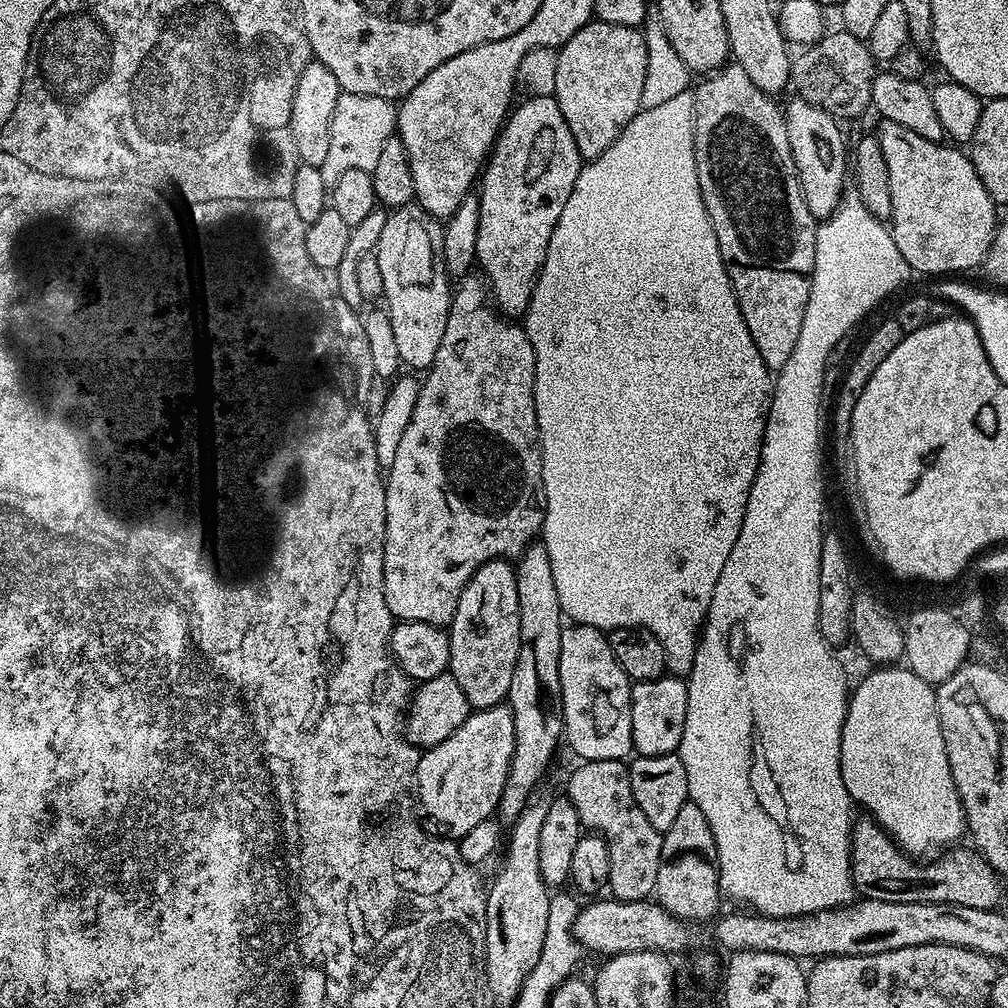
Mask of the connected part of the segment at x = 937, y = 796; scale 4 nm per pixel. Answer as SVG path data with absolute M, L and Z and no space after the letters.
M880 666L872 671L876 672L870 673L857 688L855 685L854 691L848 697L848 713L842 726L842 742L840 743L842 782L846 782L846 790L850 794L853 805L860 806L860 804L864 804L865 810L868 811L865 813L896 841L896 845L898 845L901 852L905 854L920 854L916 852L939 853L941 850L955 845L959 841L956 839L960 835L962 837L965 835L966 821L960 795L950 774L950 762L946 758L946 742L942 742L942 730L936 713L936 688L926 683L922 678L918 678L918 674L914 674L906 666Z

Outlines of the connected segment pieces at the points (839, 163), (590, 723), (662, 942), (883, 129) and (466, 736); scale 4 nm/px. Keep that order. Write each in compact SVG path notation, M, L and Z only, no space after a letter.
M793 98L783 105L786 138L790 138L790 154L796 163L798 182L802 186L802 198L810 206L810 214L823 222L834 214L844 197L844 179L850 176L850 147L844 141L844 132L836 117L810 102Z
M569 623L562 630L559 651L559 684L561 715L564 717L563 737L581 761L627 759L633 753L632 681L614 656L607 635L601 629L585 624Z
M596 898L593 904L584 904L581 907L580 912L576 915L576 921L572 927L572 933L576 941L580 943L581 949L587 950L588 948L592 952L602 952L603 957L617 956L623 952L663 952L665 954L673 954L672 952L680 952L683 948L688 948L692 944L692 932L693 929L689 926L689 923L685 920L678 919L677 916L672 916L668 911L659 904L655 899L649 898L647 900L618 900L615 898L607 898L608 900L598 900L602 898Z
M881 119L879 121L880 129L875 133L878 142L882 146L882 158L886 158L886 170L890 174L890 206L892 214L890 217L890 231L894 238L894 246L898 246L898 251L902 253L902 258L906 258L909 269L913 273L921 272L929 278L944 278L949 274L962 274L958 272L968 272L971 268L979 269L984 261L988 247L991 246L998 227L998 219L996 220L996 211L998 205L996 201L990 198L990 194L986 190L986 186L982 186L982 178L978 178L978 174L974 170L971 159L967 155L964 156L959 147L949 146L944 142L927 140L922 138L922 134L914 134L914 130L910 130L906 126L898 126L898 122L890 122Z
M507 703L496 704L493 708L473 711L466 718L466 722L462 722L462 726L458 726L458 730L450 734L450 738L438 742L438 746L427 749L421 755L414 773L414 788L416 784L421 806L448 831L445 833L449 837L464 836L466 830L478 826L478 822L489 819L497 811L502 790L506 786L506 778L510 774L515 737L512 709Z

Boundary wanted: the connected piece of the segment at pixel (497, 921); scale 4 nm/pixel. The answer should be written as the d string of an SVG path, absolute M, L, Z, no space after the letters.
M533 795L522 814L511 823L512 837L509 840L507 837L503 849L504 865L492 884L490 880L487 889L482 976L485 981L488 979L488 988L493 996L491 999L508 1006L515 1005L526 974L534 970L534 962L538 962L538 954L542 954L546 918L550 918L550 888L542 878L542 870L538 870L538 837L542 834L546 810L550 810L553 797L540 795Z

